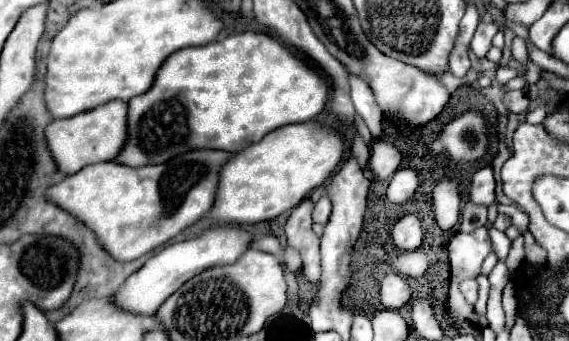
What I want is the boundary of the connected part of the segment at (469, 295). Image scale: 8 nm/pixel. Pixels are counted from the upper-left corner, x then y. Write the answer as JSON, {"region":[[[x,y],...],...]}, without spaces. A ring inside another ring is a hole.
{"region":[[[465,280],[465,282],[459,286],[459,290],[463,292],[463,296],[465,296],[465,300],[467,300],[469,304],[475,304],[475,300],[477,300],[477,282],[475,282],[475,280]]]}

